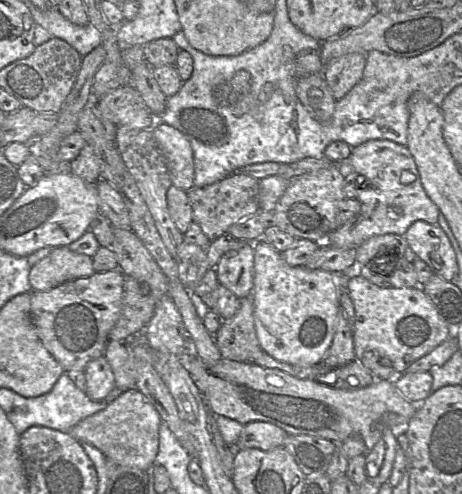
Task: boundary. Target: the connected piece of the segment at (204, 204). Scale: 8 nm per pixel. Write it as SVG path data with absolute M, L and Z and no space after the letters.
M242 173L231 175L204 187L193 187L185 191L196 222L210 241L224 234L235 223L255 214L259 214L259 180Z

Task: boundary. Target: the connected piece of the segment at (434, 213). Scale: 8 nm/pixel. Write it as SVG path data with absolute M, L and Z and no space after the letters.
M386 139L368 140L352 148L347 164L349 171L357 172L366 179L364 187L357 197L361 205L360 211L344 225L330 232L324 241L321 242L320 247L358 248L372 236L383 234L404 236L408 228L418 220L425 221L429 224L438 224L440 210L424 190L414 157L406 145Z

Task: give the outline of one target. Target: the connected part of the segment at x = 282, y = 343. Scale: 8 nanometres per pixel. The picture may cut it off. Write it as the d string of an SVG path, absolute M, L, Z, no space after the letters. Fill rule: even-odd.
M263 238L253 242L254 284L252 300L256 336L263 351L294 365L321 363L329 349L339 311L340 273L289 266Z

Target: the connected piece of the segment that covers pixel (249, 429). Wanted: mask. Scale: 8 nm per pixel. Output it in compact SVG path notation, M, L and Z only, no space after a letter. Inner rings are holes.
M253 421L243 425L243 430L235 442L238 449L258 448L270 450L283 446L288 434L269 422Z

